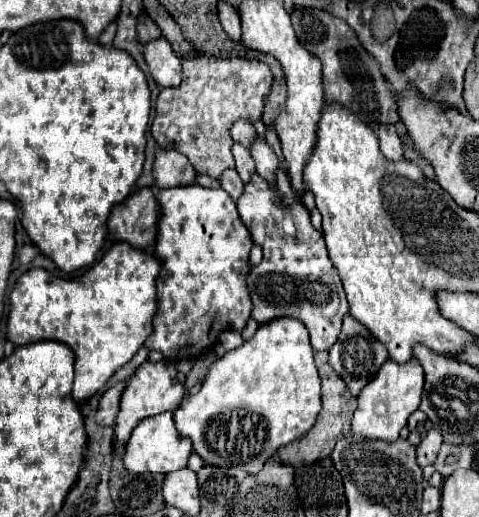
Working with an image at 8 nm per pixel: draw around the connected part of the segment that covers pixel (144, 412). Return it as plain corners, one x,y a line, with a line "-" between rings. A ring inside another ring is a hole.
146,361
144,365
140,365
136,369
134,377
130,377
126,381
126,389
124,389
124,395
122,395
122,401
120,401
120,413
118,413
116,425
114,425
116,443
126,445
134,427
142,419
152,417
152,415
160,415
164,411
176,411
178,403
182,403
184,393
186,393
186,389
178,381
178,371
176,371
172,361
158,361
158,363

